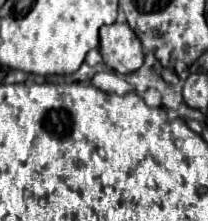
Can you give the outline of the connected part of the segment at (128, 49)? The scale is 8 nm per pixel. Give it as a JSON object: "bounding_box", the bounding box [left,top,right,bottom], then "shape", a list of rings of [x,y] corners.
{"bounding_box":[100,24,144,74],"shape":[[[110,24],[100,28],[100,54],[104,66],[118,74],[136,72],[144,64],[144,50],[128,24]]]}

